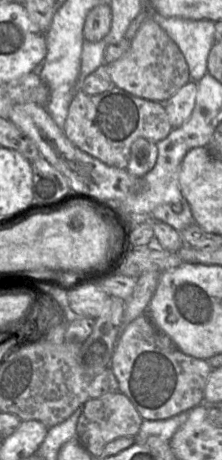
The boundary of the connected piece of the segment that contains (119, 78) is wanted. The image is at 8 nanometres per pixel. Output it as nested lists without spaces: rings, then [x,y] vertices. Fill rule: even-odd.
[[[151,17],[147,18],[131,41],[130,49],[108,65],[114,87],[149,101],[165,103],[191,81],[184,55],[174,40]]]

